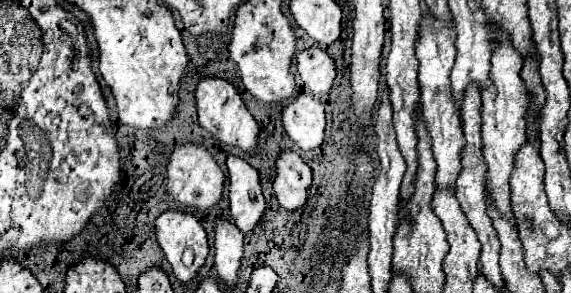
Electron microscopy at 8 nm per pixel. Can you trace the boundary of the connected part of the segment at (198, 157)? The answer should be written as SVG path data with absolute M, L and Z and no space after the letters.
M196 144L176 146L174 152L170 154L170 162L168 162L168 192L182 206L208 212L210 208L218 206L222 200L224 172L220 170L220 166L212 158L212 154L208 150L204 150L202 146L196 146Z

